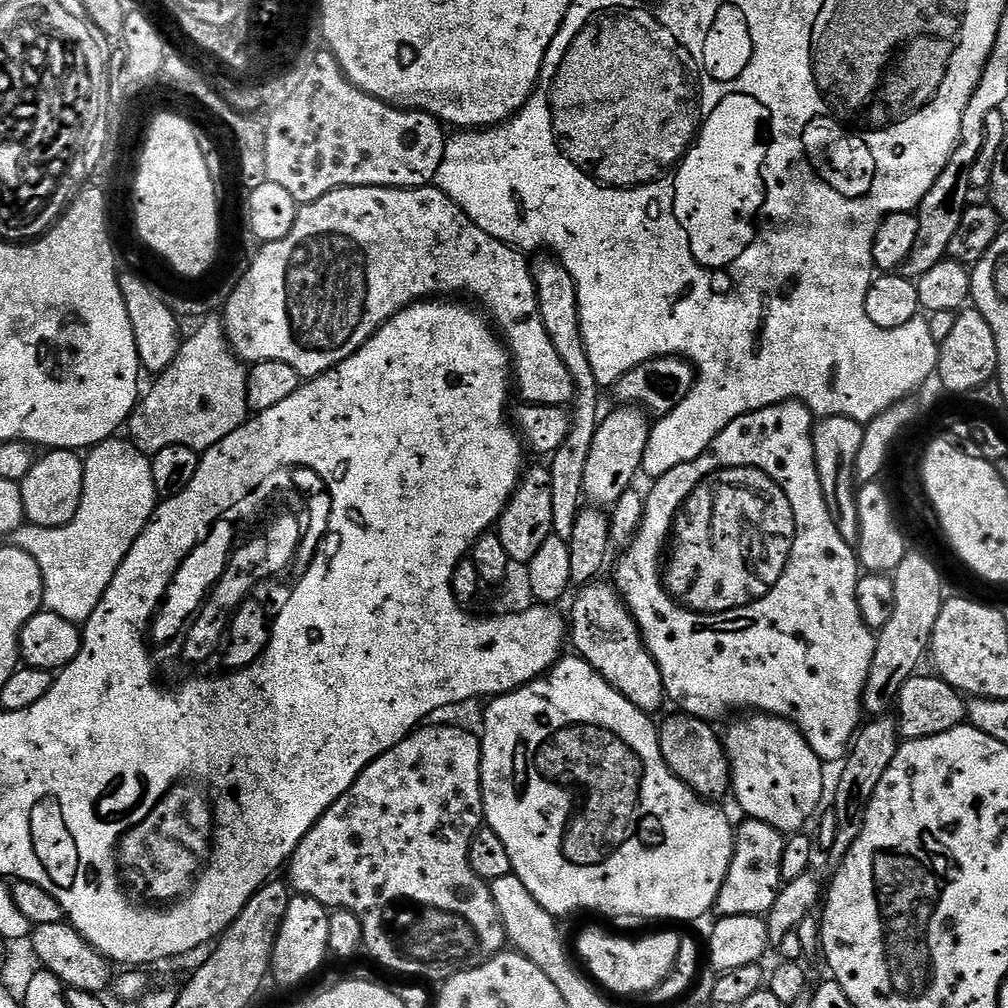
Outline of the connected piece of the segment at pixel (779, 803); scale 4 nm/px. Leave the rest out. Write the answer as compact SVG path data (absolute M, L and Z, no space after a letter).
M748 714L745 720L736 720L722 736L724 749L727 752L731 768L731 795L736 795L745 817L761 820L785 834L796 834L808 819L812 820L821 807L820 799L824 796L825 765L810 750L806 738L788 720L777 716Z

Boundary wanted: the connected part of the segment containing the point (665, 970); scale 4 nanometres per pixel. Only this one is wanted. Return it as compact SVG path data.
M679 931L656 932L653 936L640 936L637 940L607 936L604 932L584 932L576 940L576 952L580 955L579 963L586 969L587 975L601 989L609 988L616 992L612 994L617 997L631 998L654 990L671 974L678 958L680 937Z

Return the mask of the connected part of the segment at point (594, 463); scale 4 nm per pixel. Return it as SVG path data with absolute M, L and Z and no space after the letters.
M620 406L608 417L599 421L594 434L593 446L586 461L583 495L593 505L613 506L622 498L622 494L636 484L636 475L641 475L644 466L644 455L648 445L650 420L643 411L632 406Z

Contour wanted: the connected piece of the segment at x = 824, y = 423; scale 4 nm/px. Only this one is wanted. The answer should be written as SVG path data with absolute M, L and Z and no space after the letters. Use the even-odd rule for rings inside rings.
M841 416L823 417L812 429L814 442L814 458L818 466L818 478L822 482L822 494L826 498L826 506L830 510L830 518L834 518L834 526L838 526L838 534L842 534L842 542L853 546L860 542L860 523L858 522L858 502L856 493L856 463L858 450L862 450L862 438L865 425L855 418Z

